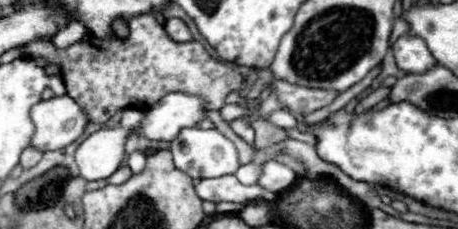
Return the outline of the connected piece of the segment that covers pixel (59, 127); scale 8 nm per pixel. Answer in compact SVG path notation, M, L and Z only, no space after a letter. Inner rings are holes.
M69 94L41 100L31 108L35 134L31 146L39 150L59 150L73 144L89 124L87 112Z

